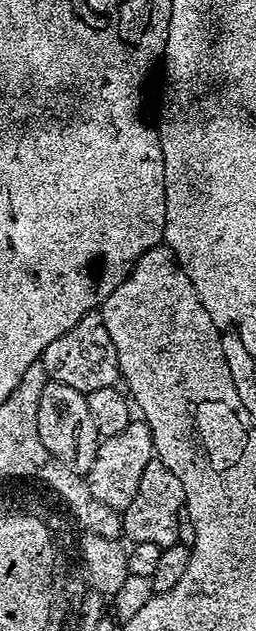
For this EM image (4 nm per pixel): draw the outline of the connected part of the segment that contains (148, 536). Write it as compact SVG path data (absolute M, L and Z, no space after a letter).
M155 457L144 465L144 473L140 473L140 486L136 489L136 497L132 497L132 505L121 512L122 535L130 538L131 544L151 543L168 548L179 542L178 522L183 522L186 494L184 485L180 485L180 477L168 469L161 459Z

